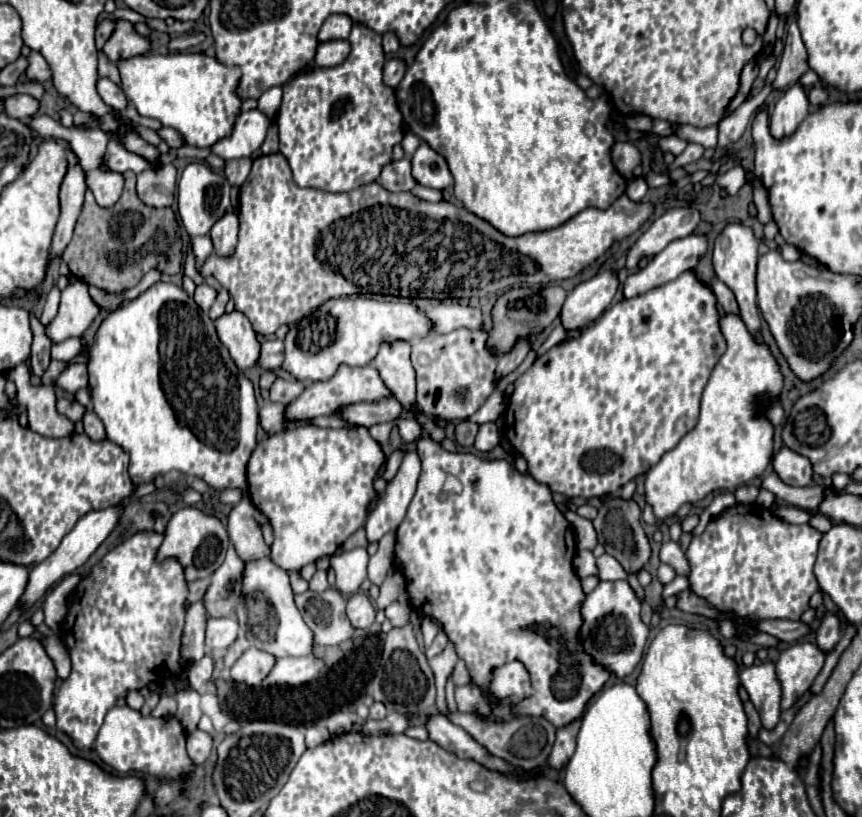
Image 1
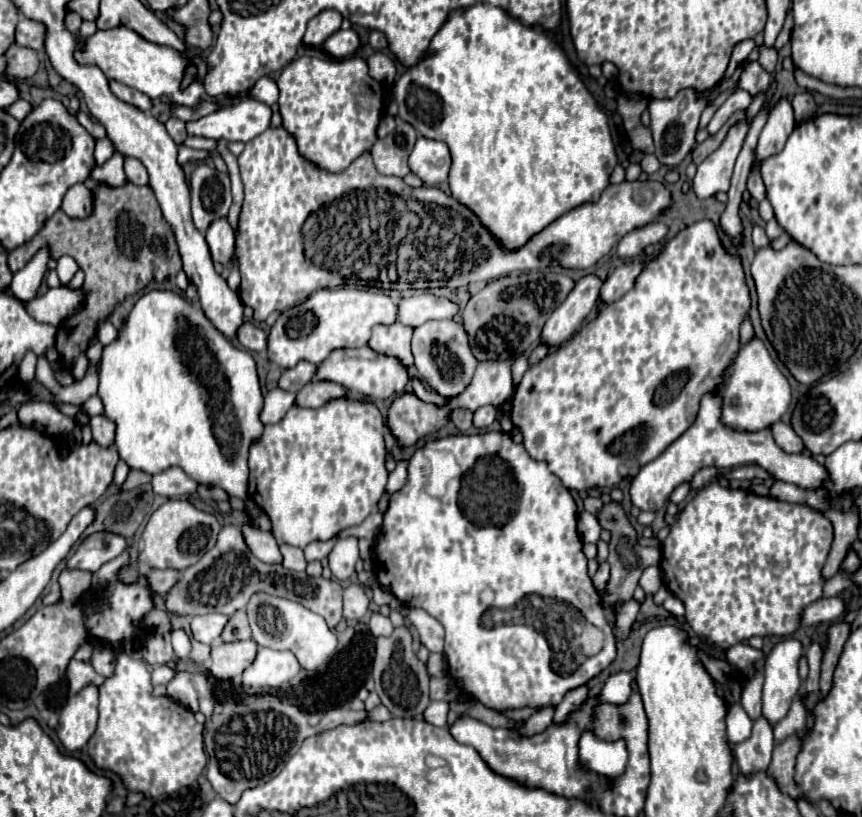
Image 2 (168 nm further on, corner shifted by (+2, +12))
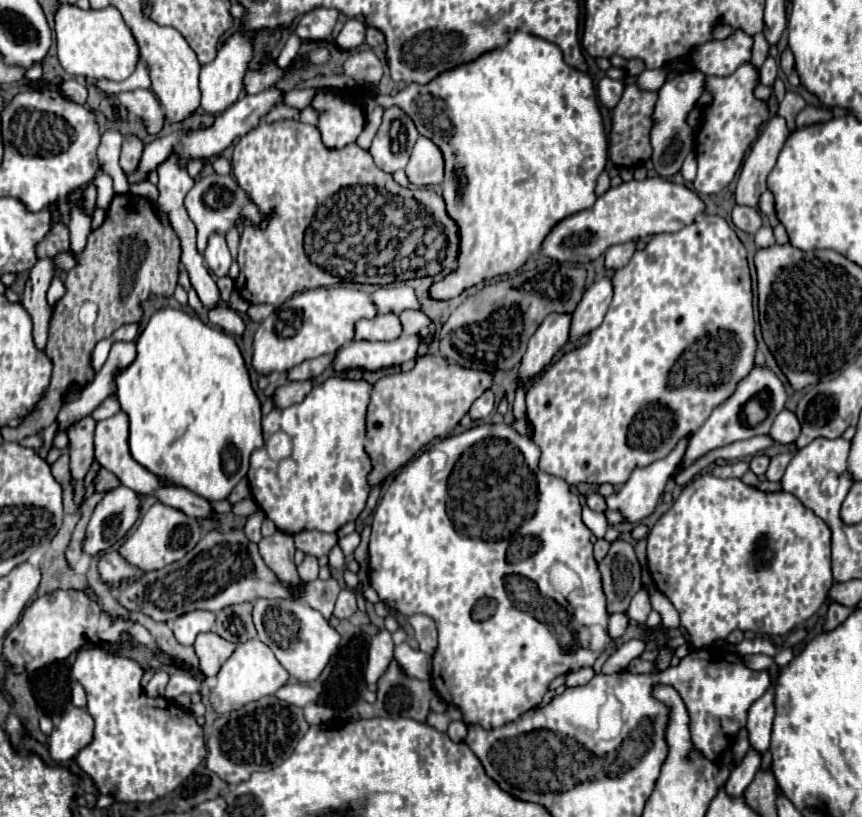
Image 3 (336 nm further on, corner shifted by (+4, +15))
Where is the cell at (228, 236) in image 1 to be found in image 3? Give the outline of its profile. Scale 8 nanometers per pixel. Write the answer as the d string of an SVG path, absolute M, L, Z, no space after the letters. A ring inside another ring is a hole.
M214 233L208 241L208 247L204 251L204 261L208 265L208 269L212 271L214 277L224 277L228 275L228 269L232 265L232 257L230 257L230 251L226 247L226 239L224 235L218 235Z

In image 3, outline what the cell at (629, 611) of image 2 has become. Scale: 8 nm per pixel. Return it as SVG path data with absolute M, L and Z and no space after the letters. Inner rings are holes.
M614 613L610 615L610 623L608 623L608 635L612 639L618 639L628 627L628 617L624 613Z

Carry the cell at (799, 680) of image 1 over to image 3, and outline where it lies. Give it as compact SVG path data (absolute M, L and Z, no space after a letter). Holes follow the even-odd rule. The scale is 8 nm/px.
M770 687L750 709L748 709L748 739L758 753L766 753L770 747L772 719L774 719L774 687Z

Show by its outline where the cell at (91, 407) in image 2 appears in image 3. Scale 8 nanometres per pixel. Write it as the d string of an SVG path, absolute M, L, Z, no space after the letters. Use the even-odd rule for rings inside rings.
M108 397L94 413L92 413L92 417L96 419L96 421L102 421L102 419L108 419L108 417L112 417L112 415L116 415L120 411L120 405L118 405L118 397Z

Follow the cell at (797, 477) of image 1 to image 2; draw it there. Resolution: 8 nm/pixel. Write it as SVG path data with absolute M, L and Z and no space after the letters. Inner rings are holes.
M784 422L772 424L772 434L774 434L776 444L784 452L788 452L788 454L800 454L800 452L804 452L804 444L802 444L800 436L792 430L790 424L784 424Z

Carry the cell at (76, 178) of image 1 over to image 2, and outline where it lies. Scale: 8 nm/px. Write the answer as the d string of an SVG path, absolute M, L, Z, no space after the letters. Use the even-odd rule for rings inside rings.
M44 246L20 272L14 274L10 290L18 300L30 302L38 296L38 288L44 282L44 274L48 270L48 260L50 260L50 248Z

